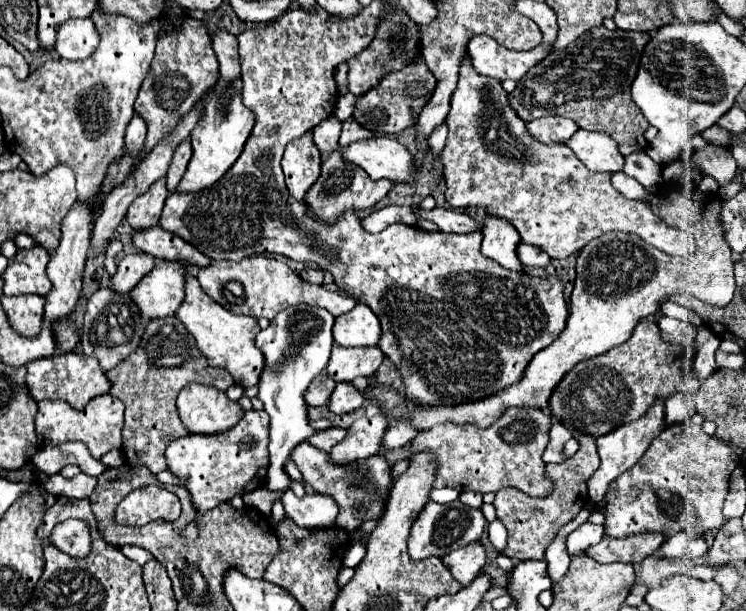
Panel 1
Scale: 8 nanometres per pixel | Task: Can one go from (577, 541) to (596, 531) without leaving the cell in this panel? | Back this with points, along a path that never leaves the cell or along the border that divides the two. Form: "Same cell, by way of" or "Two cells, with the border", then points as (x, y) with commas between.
Same cell, by way of (587, 535)

